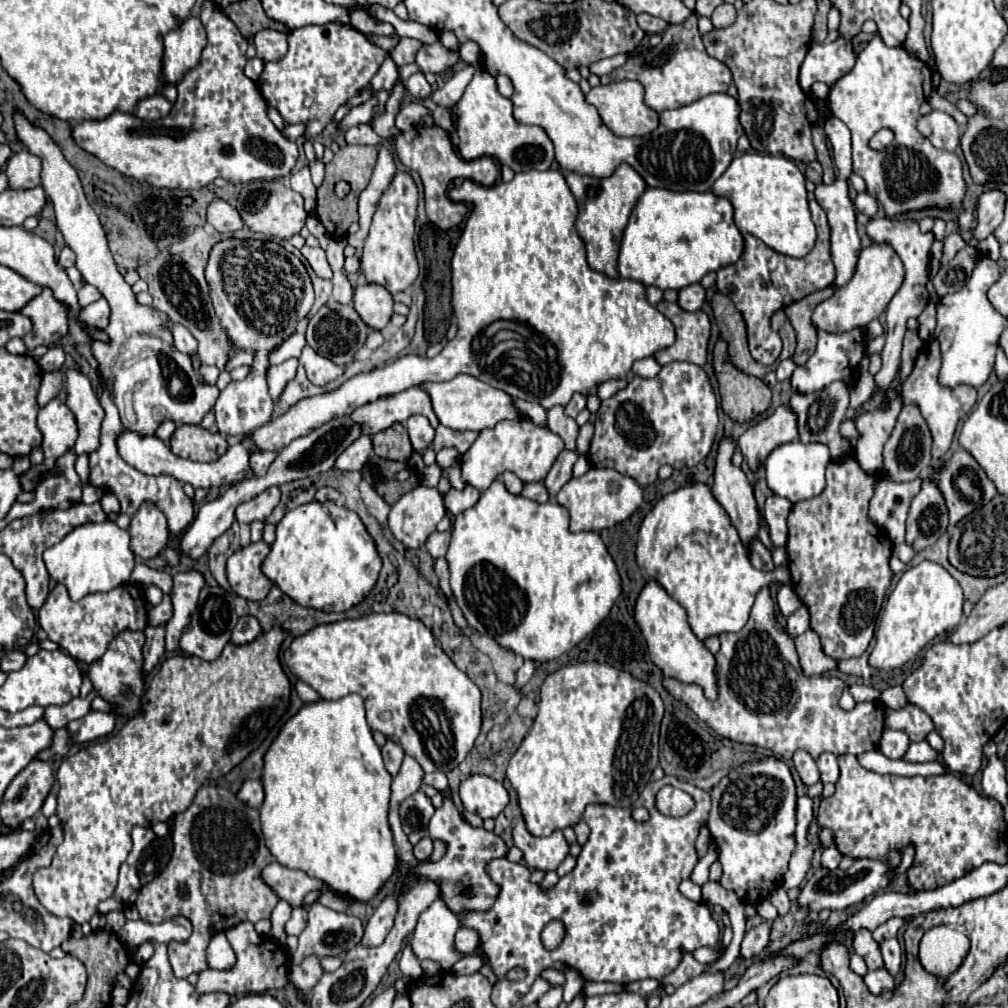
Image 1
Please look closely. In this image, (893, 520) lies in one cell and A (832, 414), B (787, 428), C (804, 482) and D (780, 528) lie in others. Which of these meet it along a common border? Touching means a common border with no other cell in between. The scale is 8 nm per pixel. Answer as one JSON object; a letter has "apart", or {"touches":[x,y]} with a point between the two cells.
{"A":"apart","B":"apart","C":"apart","D":"apart"}

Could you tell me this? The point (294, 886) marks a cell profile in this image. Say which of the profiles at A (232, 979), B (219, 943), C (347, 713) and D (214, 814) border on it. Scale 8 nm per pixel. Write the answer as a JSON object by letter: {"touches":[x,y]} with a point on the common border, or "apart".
{"A":{"touches":[287,901]},"B":"apart","C":{"touches":[301,870]},"D":{"touches":[266,881]}}

